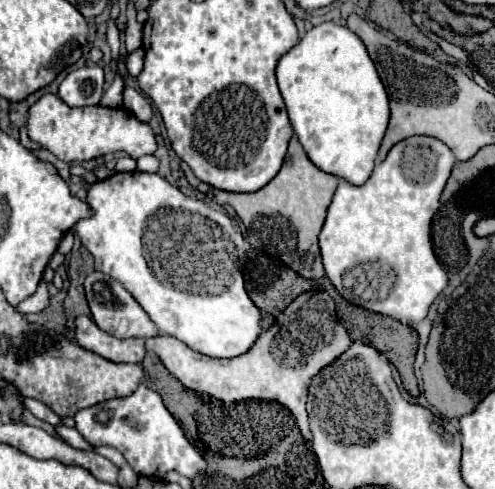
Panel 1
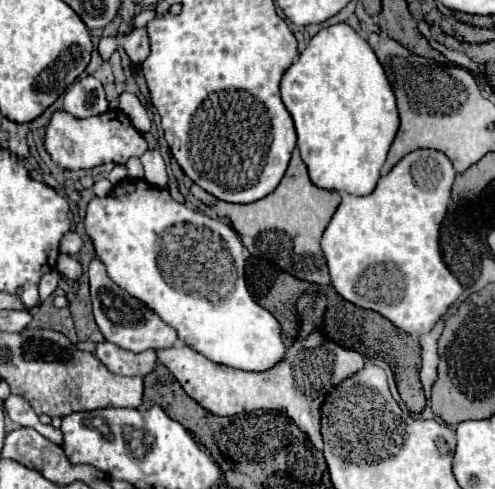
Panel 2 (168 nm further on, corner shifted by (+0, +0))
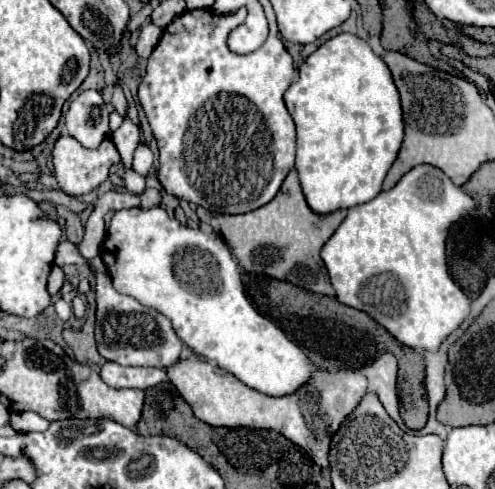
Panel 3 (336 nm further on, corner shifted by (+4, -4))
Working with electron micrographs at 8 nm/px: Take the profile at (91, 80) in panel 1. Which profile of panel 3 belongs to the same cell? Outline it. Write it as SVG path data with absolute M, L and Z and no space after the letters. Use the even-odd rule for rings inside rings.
M84 90L70 102L66 128L68 134L86 148L96 148L106 136L110 136L108 108L98 90Z

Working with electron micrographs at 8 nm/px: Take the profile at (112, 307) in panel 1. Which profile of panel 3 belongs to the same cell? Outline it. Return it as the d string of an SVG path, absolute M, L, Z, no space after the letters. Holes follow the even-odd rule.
M90 266L96 280L96 342L98 352L106 360L114 360L122 366L158 366L168 368L180 356L182 342L176 336L170 320L154 308L142 306L138 300L118 294L106 272Z

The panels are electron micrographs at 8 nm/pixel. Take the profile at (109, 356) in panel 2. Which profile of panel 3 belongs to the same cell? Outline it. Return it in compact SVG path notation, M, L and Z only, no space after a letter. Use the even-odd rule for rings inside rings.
M104 362L100 368L102 380L112 388L140 388L146 390L166 382L166 372L152 366L120 366L118 362Z

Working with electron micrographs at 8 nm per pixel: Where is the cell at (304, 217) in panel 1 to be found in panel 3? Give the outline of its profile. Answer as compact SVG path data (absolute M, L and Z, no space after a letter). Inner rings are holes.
M294 168L288 172L286 180L282 182L282 188L278 190L276 198L264 204L260 210L252 210L248 214L238 214L238 216L230 216L230 214L212 216L204 208L198 208L196 214L202 222L208 222L214 228L214 232L218 232L226 240L230 252L240 260L244 270L262 272L272 278L296 284L310 292L334 296L334 288L330 284L326 266L320 258L320 248L334 234L338 224L344 220L346 210L342 208L342 210L334 210L332 214L316 214L308 206L302 194ZM290 252L296 252L294 258L298 260L284 260L284 256Z

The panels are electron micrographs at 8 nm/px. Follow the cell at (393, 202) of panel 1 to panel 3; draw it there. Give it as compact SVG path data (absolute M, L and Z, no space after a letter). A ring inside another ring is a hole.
M420 164L404 174L392 190L380 192L366 204L348 208L348 216L320 252L338 302L370 314L398 342L410 348L424 348L430 352L438 350L440 342L454 332L470 312L470 298L448 276L446 236L450 224L460 220L474 206L476 202L440 168Z

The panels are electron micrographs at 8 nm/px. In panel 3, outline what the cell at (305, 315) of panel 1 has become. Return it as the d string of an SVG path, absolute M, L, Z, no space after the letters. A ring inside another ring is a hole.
M180 358L180 362L168 366L166 374L180 396L188 402L188 406L192 406L192 412L198 420L210 426L226 428L272 428L284 434L294 444L302 446L322 468L328 466L328 448L332 434L338 430L340 422L358 406L360 398L368 390L366 376L362 376L358 370L340 370L332 374L318 368L312 372L312 378L304 386L300 386L300 390L294 390L286 396L262 394L240 382L230 372L218 368L216 364L198 362L192 358Z

